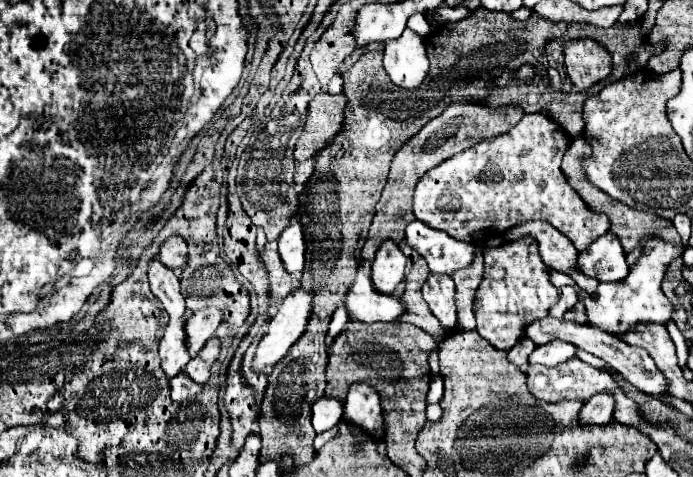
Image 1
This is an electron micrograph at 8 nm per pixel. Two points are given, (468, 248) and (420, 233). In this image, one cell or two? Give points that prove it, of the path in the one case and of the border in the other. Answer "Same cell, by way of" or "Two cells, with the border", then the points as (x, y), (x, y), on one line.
Same cell, by way of (445, 240)

